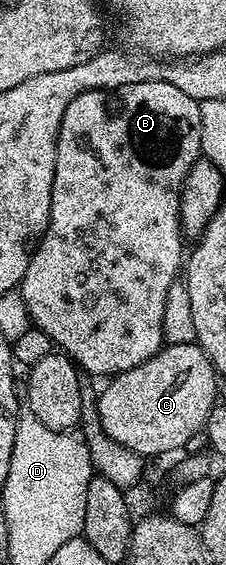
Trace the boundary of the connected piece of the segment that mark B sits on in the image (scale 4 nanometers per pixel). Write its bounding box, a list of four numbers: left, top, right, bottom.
[20,82,202,377]

